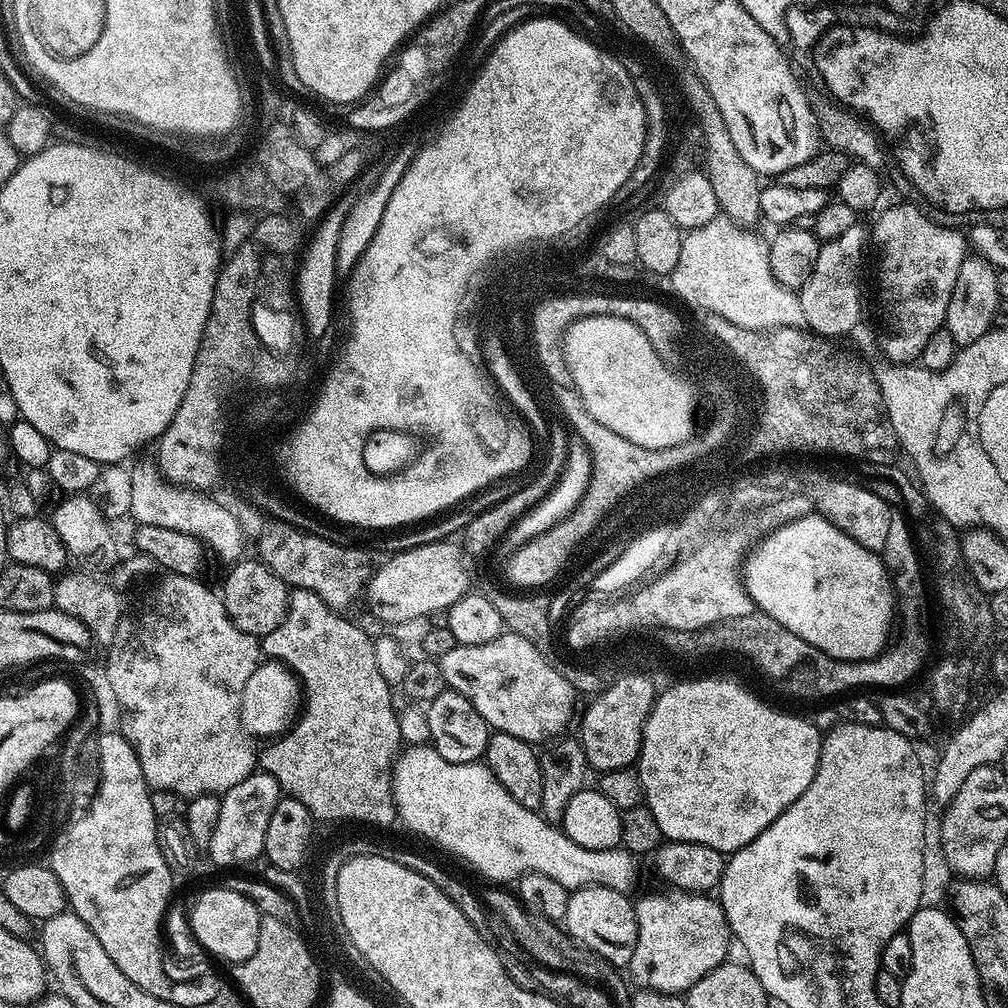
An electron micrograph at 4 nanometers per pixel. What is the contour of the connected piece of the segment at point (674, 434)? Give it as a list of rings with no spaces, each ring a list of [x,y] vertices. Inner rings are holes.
[[[613,316],[582,318],[568,325],[564,342],[572,363],[574,383],[580,384],[582,399],[588,401],[590,414],[602,426],[650,450],[686,442],[683,412],[687,397],[683,387],[670,382],[664,372],[665,361],[634,322]]]

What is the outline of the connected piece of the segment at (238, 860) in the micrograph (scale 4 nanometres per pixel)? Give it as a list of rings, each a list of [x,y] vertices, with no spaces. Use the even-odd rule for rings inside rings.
[[[257,770],[247,776],[238,786],[220,796],[218,822],[214,822],[214,834],[210,834],[210,842],[206,849],[209,856],[220,868],[236,870],[239,864],[248,864],[251,860],[260,860],[264,854],[266,842],[266,826],[270,826],[270,814],[274,814],[274,806],[282,799],[279,782],[269,772]]]

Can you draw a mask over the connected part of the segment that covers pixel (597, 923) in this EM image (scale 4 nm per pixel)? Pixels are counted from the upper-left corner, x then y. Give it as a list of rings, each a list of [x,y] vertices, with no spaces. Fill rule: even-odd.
[[[588,885],[569,895],[562,921],[562,928],[586,951],[600,955],[616,970],[627,969],[630,958],[634,958],[634,946],[638,942],[636,905],[629,893],[619,892],[606,885]]]

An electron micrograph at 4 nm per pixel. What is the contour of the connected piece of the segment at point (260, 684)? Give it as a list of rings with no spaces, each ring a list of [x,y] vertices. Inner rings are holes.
[[[264,660],[256,665],[250,678],[242,686],[237,700],[237,731],[249,745],[253,756],[259,757],[259,738],[281,735],[287,726],[295,723],[302,704],[302,686],[295,673],[285,667],[283,661]]]

